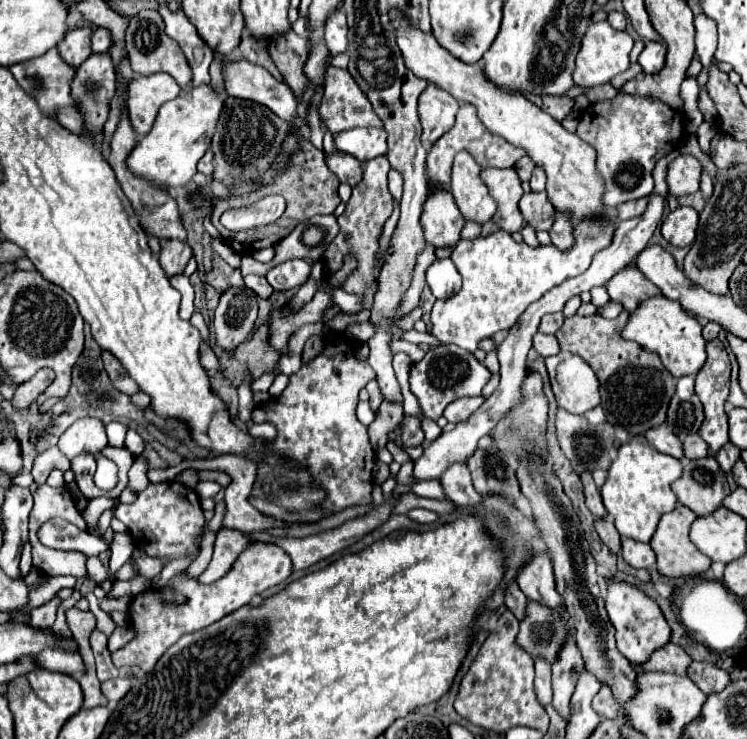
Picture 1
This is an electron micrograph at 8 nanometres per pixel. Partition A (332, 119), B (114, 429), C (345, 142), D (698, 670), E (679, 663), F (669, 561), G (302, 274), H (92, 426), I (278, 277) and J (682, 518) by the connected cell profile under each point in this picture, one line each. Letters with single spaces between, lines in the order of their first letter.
A
B
C
D
E
F J
G I
H

